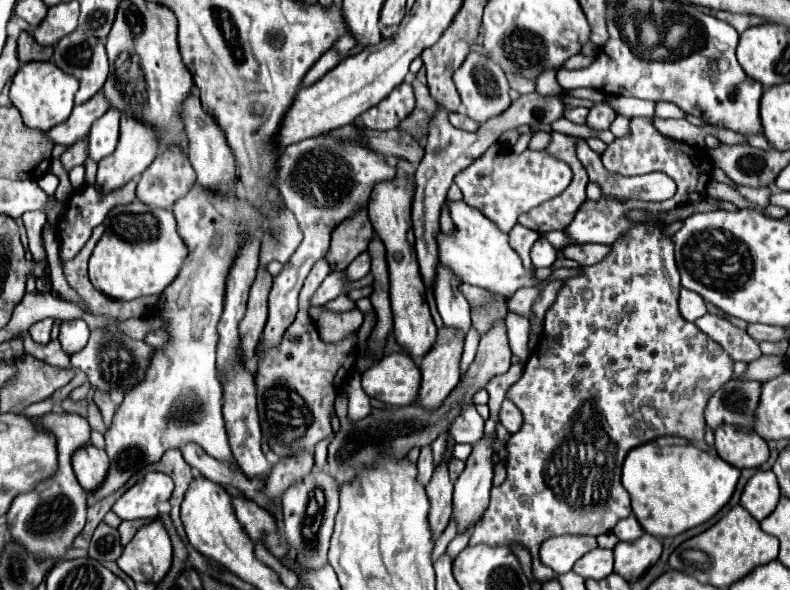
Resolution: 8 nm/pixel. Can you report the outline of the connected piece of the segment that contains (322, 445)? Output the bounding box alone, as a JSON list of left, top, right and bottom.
[314,440,330,469]

